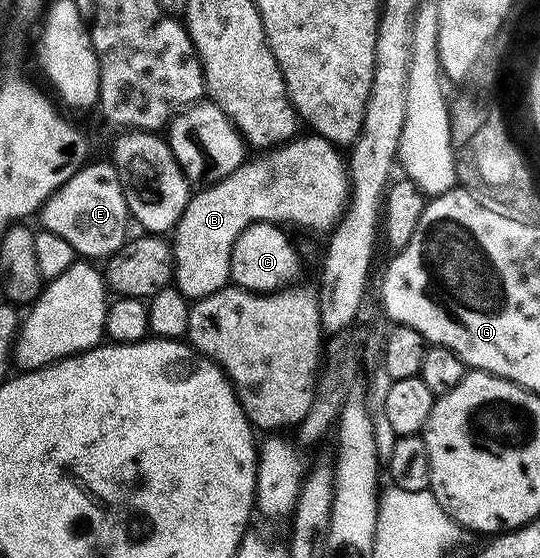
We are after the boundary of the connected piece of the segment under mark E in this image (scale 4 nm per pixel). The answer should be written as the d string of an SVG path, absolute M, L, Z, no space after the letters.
M111 161L85 163L58 188L40 207L39 227L58 234L68 242L79 257L86 260L104 260L116 253L128 240L126 222L130 217L120 176Z

